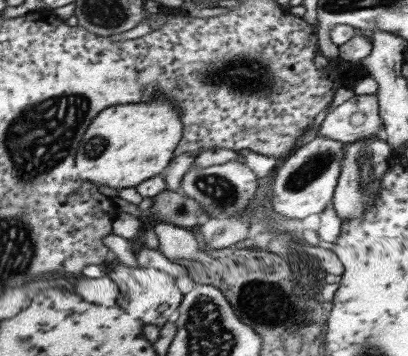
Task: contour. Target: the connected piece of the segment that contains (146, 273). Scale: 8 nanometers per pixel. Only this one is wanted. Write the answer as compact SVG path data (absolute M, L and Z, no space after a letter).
M118 263L111 271L111 279L119 287L117 303L123 309L123 313L136 315L136 318L143 321L147 327L150 325L162 327L181 303L181 291L175 286L175 280L169 273L159 272L152 268L129 268Z

